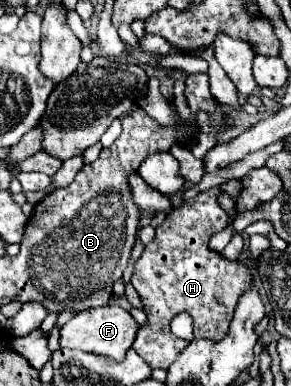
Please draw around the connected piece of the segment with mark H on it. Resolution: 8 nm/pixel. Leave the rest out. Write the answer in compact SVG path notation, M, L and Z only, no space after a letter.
M231 179L215 189L201 191L193 201L185 201L173 209L155 229L155 239L145 247L143 255L135 263L131 283L141 297L147 325L139 327L133 349L151 369L167 369L189 345L189 341L175 337L169 329L169 323L177 313L185 311L193 317L193 335L197 339L207 337L219 341L229 333L237 299L243 295L245 287L249 287L249 269L245 265L231 263L207 247L209 237L227 225L227 213L217 203L219 191L227 191L237 199L241 183Z

